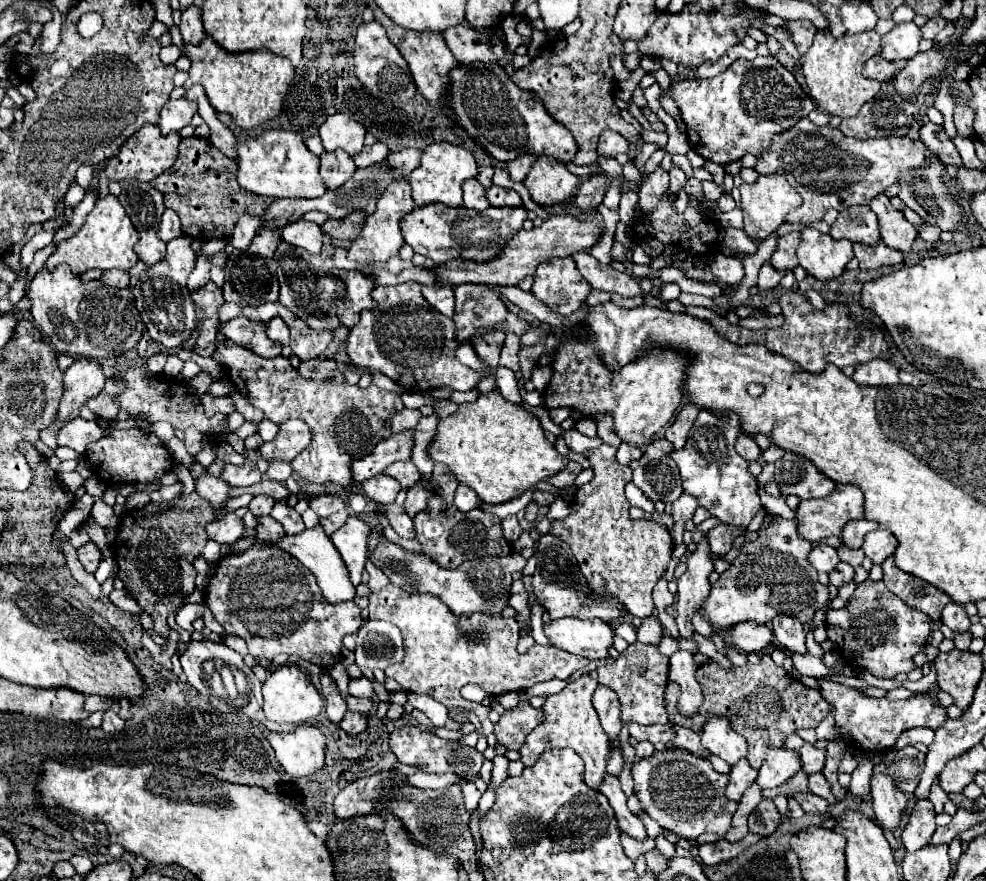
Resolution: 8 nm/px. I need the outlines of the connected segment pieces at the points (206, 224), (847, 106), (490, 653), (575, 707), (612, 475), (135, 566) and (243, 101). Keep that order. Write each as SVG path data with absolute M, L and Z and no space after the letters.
M190 137L182 139L180 145L182 153L174 167L164 175L156 177L152 185L164 193L166 207L178 213L184 235L200 239L202 243L214 237L230 239L240 215L250 213L260 217L260 213L264 211L262 207L268 207L272 201L276 201L272 197L260 197L244 191L236 181L236 161L224 157L208 139Z
M828 29L818 31L814 37L812 47L802 59L804 79L810 91L810 99L816 103L818 109L836 115L836 117L854 117L860 107L874 99L880 91L880 83L862 77L864 63L880 51L880 35L876 31L864 31L850 37L836 39Z
M366 561L366 571L370 573L372 595L368 611L372 619L390 621L400 627L404 635L406 657L402 663L396 663L386 669L386 677L396 679L410 693L428 693L434 701L442 703L448 711L453 708L468 709L479 718L479 733L485 736L494 732L494 724L488 719L490 707L481 703L469 702L460 695L460 689L468 683L476 683L490 695L500 695L508 691L524 691L540 681L566 679L576 669L582 669L590 663L588 657L564 653L552 645L534 645L526 655L516 651L518 643L518 625L516 621L492 621L492 617L456 617L438 597L432 595L412 595L404 593L400 587L392 585L382 569L376 569Z
M580 677L576 681L572 681L564 691L550 695L544 703L544 713L546 713L546 721L540 723L532 733L528 733L528 737L524 739L522 747L520 747L520 761L530 767L538 761L540 753L544 749L552 749L552 747L570 747L574 749L586 763L586 785L594 791L598 791L598 787L604 781L606 775L606 765L608 765L608 757L610 757L610 739L604 733L596 709L592 707L592 693L596 689L596 681L590 677Z
M604 443L588 451L588 461L594 469L594 479L576 489L570 501L570 515L552 521L550 533L568 541L594 593L620 597L630 615L650 617L654 611L652 589L668 567L674 541L668 529L656 521L630 519L630 503L624 497L624 487L632 481L632 469L616 461L616 447Z
M196 491L186 497L148 503L140 509L126 511L118 523L118 535L114 541L114 559L118 563L116 577L124 581L132 599L154 619L154 631L160 635L170 633L168 615L178 607L186 595L194 591L196 569L192 561L202 555L208 541L204 525L212 521L214 509Z
M206 37L200 45L186 45L186 49L192 67L184 87L190 89L194 83L200 83L206 89L206 97L212 107L220 113L232 115L234 123L240 129L252 131L282 113L284 95L294 79L294 67L286 57L272 55L268 49L228 53L224 49L218 49L218 45L210 37Z

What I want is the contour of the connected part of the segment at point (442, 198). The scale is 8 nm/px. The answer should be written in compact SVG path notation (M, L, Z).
M438 141L438 143L428 145L422 151L420 167L416 167L408 175L408 181L414 191L414 201L418 207L424 207L430 203L444 203L448 207L460 207L462 205L462 183L466 179L474 179L476 175L478 175L478 165L470 151L466 151L460 145Z

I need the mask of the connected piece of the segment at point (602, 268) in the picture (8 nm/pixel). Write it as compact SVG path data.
M578 253L576 257L578 269L582 277L590 283L592 289L598 291L608 291L608 293L618 293L618 291L638 291L636 281L630 279L626 273L618 273L610 265L598 263L594 257L586 257L586 253Z

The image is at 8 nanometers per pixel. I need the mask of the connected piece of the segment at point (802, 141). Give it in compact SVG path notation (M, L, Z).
M804 117L794 125L794 129L772 139L772 149L768 149L768 153L764 153L764 157L758 159L756 171L760 175L778 173L790 181L790 185L802 195L804 203L800 209L786 215L786 223L808 225L814 221L822 221L824 213L830 207L834 207L836 211L844 211L854 205L868 205L872 197L880 195L884 189L896 183L898 173L902 173L904 169L920 167L924 161L926 161L926 145L922 141L912 141L908 137L880 137L880 139L862 141L862 139L846 137L832 127L816 127L808 117Z

